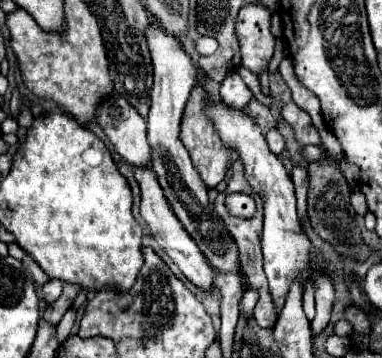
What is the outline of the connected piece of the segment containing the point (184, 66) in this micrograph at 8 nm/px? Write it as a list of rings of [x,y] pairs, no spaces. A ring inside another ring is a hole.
[[[154,21],[150,23],[146,31],[152,63],[154,63],[154,87],[152,87],[152,105],[148,113],[148,145],[150,145],[150,167],[156,173],[160,187],[164,189],[176,217],[182,221],[186,231],[192,235],[200,251],[206,255],[210,265],[214,265],[220,271],[226,273],[240,273],[238,267],[238,249],[228,235],[224,223],[218,219],[218,215],[212,211],[212,205],[208,201],[208,189],[198,177],[190,155],[180,141],[180,119],[186,107],[186,101],[196,85],[196,67],[186,51],[168,35],[162,31]]]

